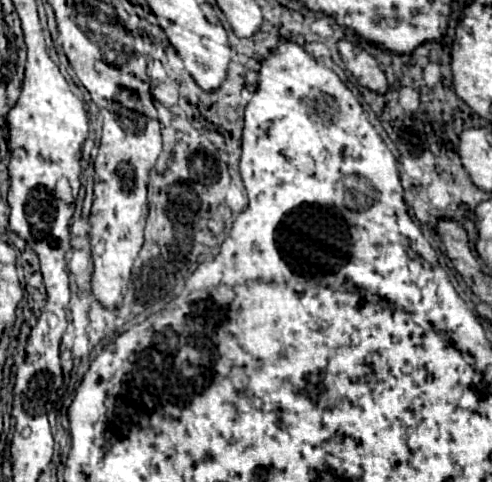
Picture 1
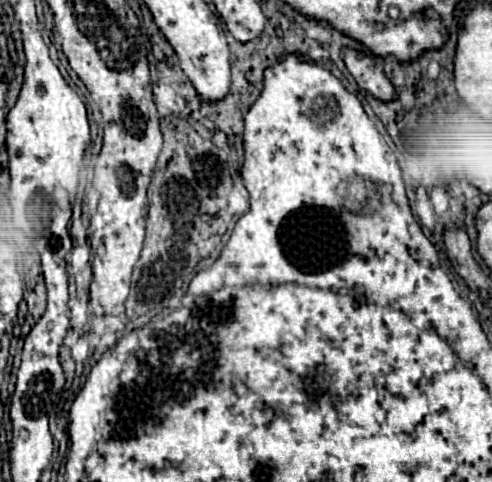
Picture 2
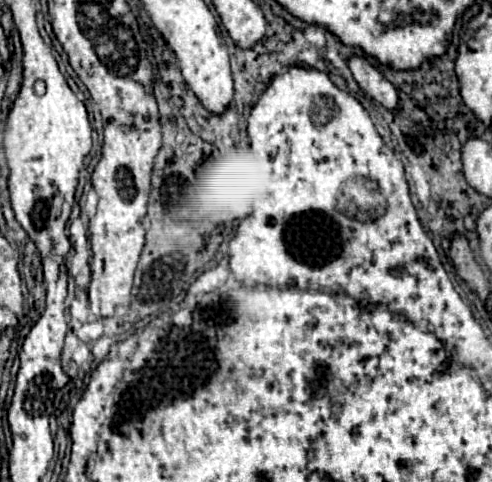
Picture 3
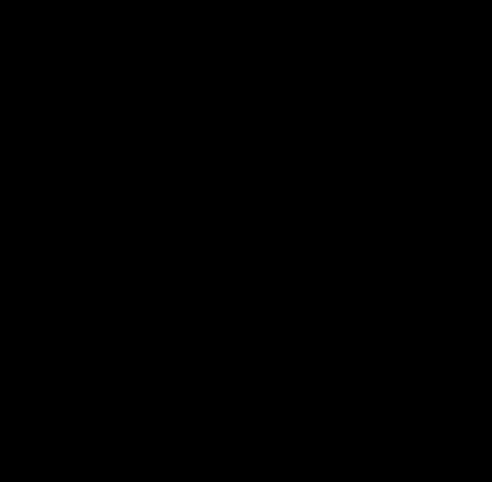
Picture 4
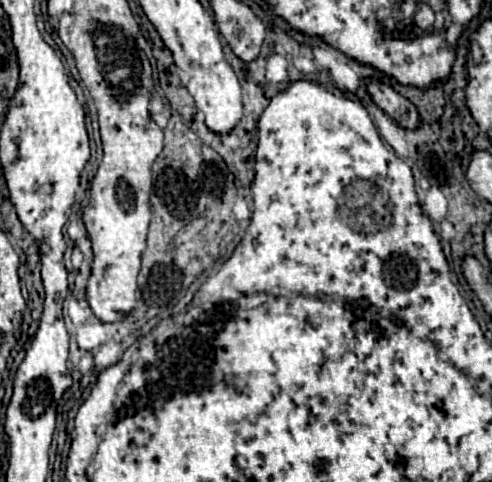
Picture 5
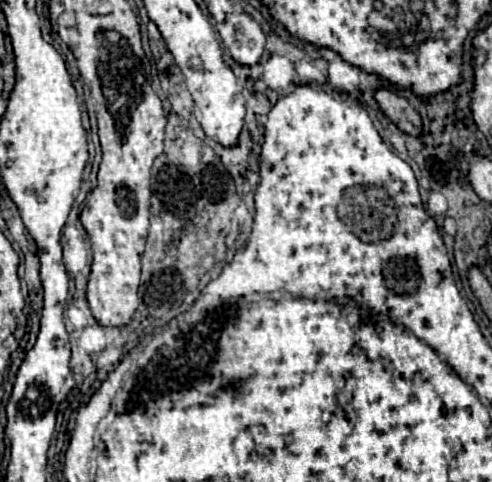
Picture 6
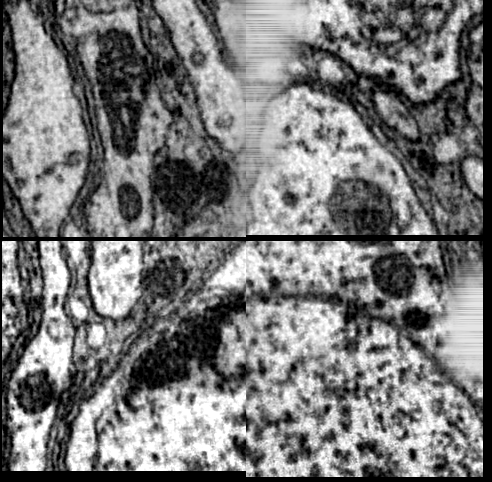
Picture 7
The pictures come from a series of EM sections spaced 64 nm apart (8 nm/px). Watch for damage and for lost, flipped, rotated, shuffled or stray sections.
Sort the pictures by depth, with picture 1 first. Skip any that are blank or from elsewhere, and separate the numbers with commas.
1, 2, 3, 5, 6, 7

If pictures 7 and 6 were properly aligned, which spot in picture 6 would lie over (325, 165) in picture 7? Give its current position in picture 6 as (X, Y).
(334, 172)

